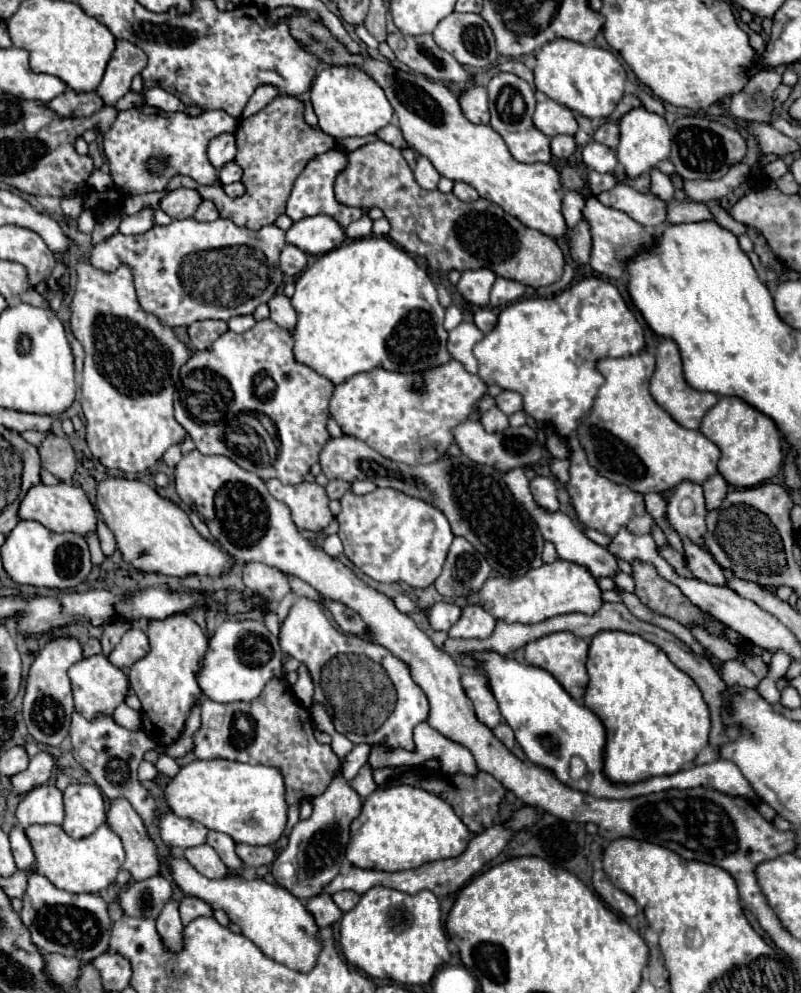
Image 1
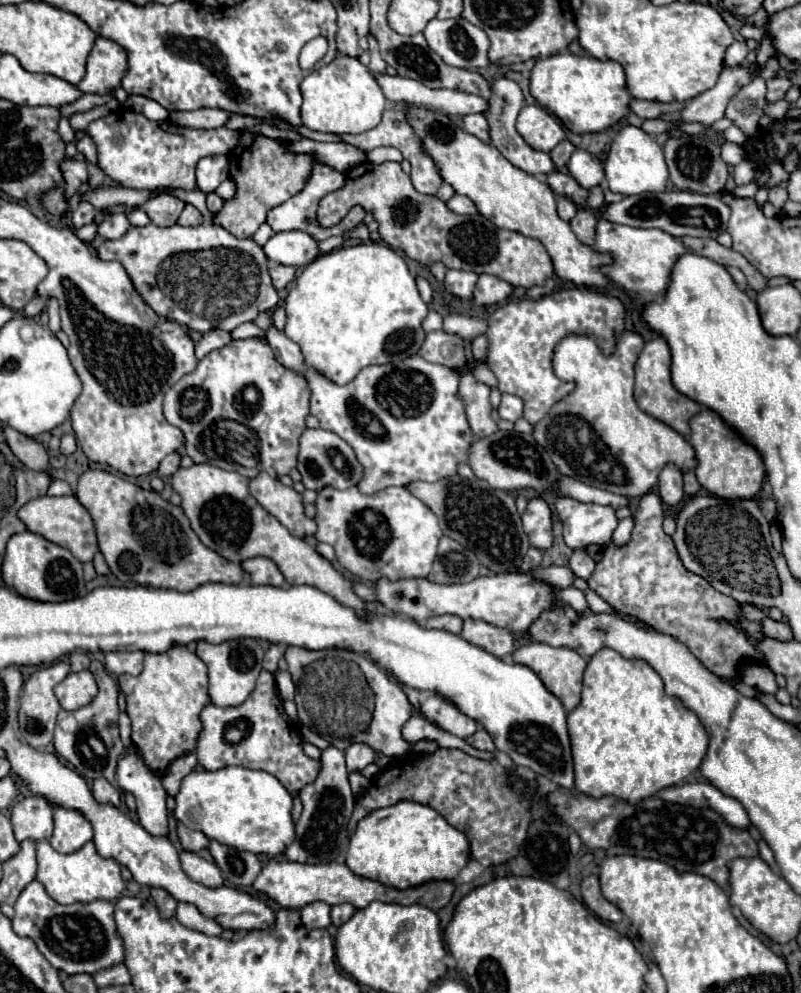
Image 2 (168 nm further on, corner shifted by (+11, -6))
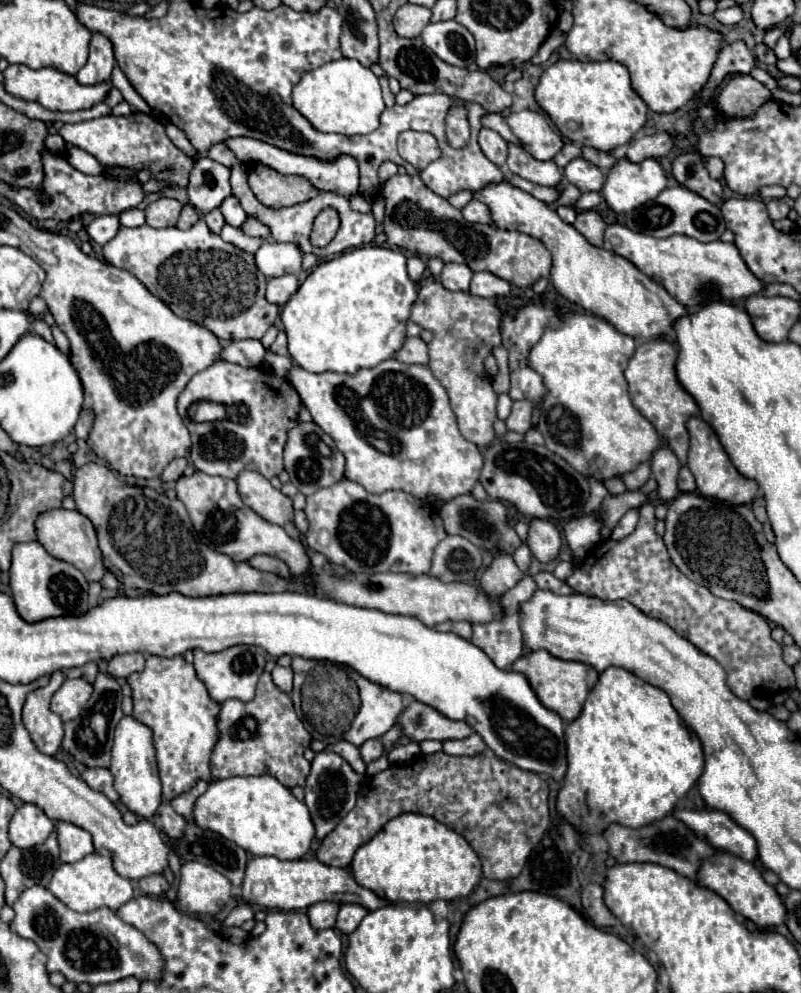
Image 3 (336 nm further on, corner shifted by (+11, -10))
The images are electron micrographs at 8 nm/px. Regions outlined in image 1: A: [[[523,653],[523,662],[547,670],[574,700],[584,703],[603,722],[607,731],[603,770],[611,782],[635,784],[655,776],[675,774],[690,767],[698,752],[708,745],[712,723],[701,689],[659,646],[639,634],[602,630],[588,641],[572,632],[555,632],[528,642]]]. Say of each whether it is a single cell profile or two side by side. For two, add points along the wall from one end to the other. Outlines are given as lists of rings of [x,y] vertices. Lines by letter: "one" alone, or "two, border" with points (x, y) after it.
A: two, border (589, 641), (585, 661), (588, 681), (581, 701)

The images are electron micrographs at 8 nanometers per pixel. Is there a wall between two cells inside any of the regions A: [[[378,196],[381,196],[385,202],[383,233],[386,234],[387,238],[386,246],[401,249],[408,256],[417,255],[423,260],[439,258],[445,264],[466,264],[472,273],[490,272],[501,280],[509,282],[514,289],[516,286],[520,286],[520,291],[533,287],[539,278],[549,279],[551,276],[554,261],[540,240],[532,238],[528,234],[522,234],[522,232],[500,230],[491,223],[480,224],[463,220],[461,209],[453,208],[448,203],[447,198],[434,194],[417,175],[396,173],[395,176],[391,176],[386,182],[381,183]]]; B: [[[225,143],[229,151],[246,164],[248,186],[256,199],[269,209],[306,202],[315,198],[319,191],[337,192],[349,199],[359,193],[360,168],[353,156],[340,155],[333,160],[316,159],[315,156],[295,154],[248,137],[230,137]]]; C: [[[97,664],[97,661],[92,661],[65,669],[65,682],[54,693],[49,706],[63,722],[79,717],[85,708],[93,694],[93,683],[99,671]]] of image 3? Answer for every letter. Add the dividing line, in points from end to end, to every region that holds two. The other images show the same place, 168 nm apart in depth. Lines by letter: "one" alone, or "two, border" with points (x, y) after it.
A: one
B: two, border (246, 164), (249, 161), (258, 161), (281, 173), (303, 175), (318, 191)
C: two, border (65, 678), (79, 677), (92, 683)

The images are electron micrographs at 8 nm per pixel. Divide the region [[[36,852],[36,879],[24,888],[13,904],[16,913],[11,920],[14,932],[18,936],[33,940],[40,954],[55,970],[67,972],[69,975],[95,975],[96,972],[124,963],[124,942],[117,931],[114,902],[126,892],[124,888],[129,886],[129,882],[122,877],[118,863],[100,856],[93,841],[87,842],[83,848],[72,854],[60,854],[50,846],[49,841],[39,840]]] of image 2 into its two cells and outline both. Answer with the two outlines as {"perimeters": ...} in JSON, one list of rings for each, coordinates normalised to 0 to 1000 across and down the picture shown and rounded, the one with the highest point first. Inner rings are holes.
{"perimeters":[[[[46,847],[47,876],[45,885],[55,891],[62,903],[75,910],[85,911],[95,908],[115,908],[116,906],[146,907],[154,901],[161,888],[155,886],[151,873],[140,865],[130,865],[122,860],[116,847],[109,848],[104,854],[90,860],[70,858],[61,847]]],[[[44,885],[25,899],[16,913],[20,919],[14,926],[17,939],[41,947],[50,961],[69,977],[84,979],[86,982],[119,982],[120,979],[155,970],[155,949],[146,938],[141,907],[75,910]]]]}

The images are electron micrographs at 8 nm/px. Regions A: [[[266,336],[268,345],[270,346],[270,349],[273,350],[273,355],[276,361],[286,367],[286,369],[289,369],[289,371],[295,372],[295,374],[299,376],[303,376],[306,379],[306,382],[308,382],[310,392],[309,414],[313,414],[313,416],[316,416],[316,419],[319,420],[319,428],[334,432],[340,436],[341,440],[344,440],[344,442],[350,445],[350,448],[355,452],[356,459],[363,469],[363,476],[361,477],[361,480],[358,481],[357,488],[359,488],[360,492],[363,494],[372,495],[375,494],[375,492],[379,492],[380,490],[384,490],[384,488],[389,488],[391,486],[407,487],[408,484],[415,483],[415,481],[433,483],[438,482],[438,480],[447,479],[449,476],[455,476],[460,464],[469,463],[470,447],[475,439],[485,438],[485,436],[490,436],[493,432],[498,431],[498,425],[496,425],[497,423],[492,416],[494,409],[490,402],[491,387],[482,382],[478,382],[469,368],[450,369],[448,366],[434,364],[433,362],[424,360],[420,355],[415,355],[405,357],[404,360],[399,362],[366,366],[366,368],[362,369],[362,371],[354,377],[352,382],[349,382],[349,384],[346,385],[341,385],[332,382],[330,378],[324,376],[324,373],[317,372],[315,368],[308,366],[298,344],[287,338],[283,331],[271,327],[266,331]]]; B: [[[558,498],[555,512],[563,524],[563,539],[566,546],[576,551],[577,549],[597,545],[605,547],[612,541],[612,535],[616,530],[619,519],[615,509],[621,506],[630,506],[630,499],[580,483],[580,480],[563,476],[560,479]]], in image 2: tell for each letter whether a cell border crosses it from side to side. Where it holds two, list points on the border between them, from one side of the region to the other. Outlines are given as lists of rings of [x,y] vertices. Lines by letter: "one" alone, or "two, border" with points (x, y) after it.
A: two, border (453, 369), (458, 376), (456, 395), (463, 403), (465, 419), (475, 438)
B: two, border (560, 494), (574, 497), (582, 502), (605, 504), (615, 508)

